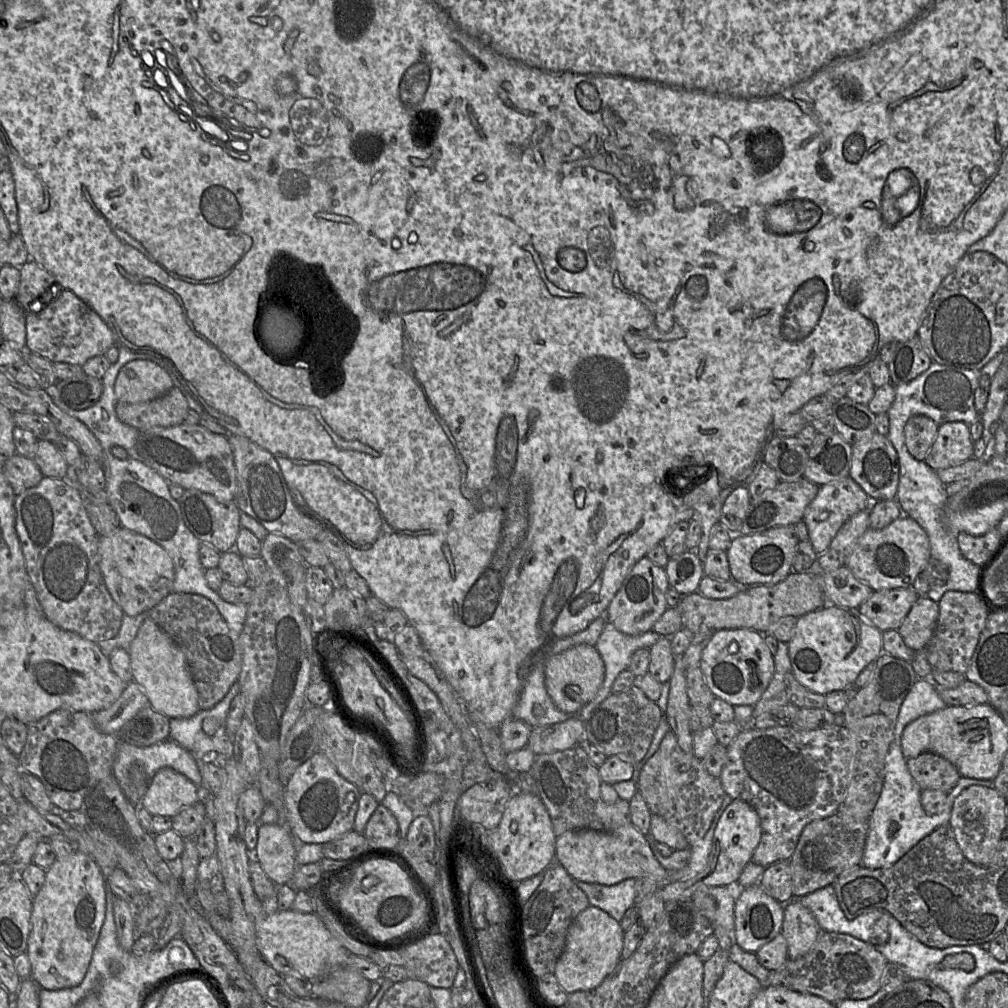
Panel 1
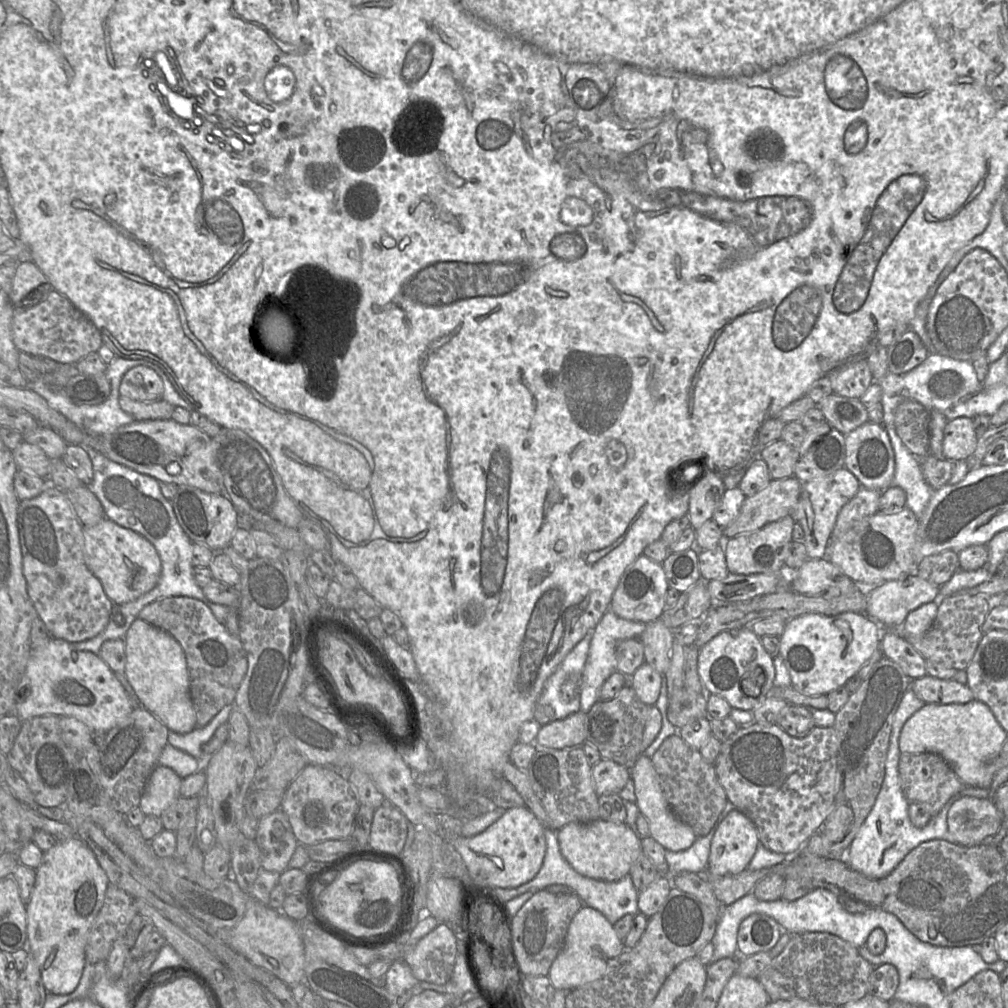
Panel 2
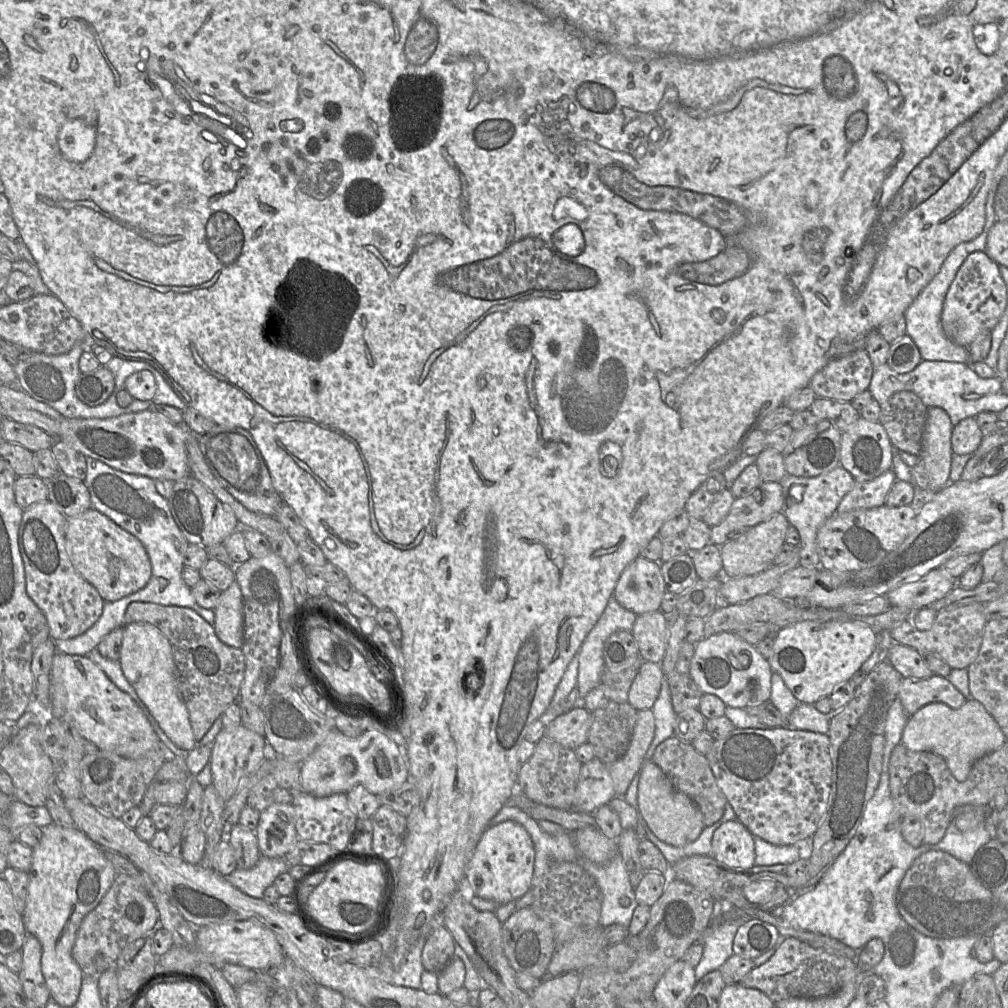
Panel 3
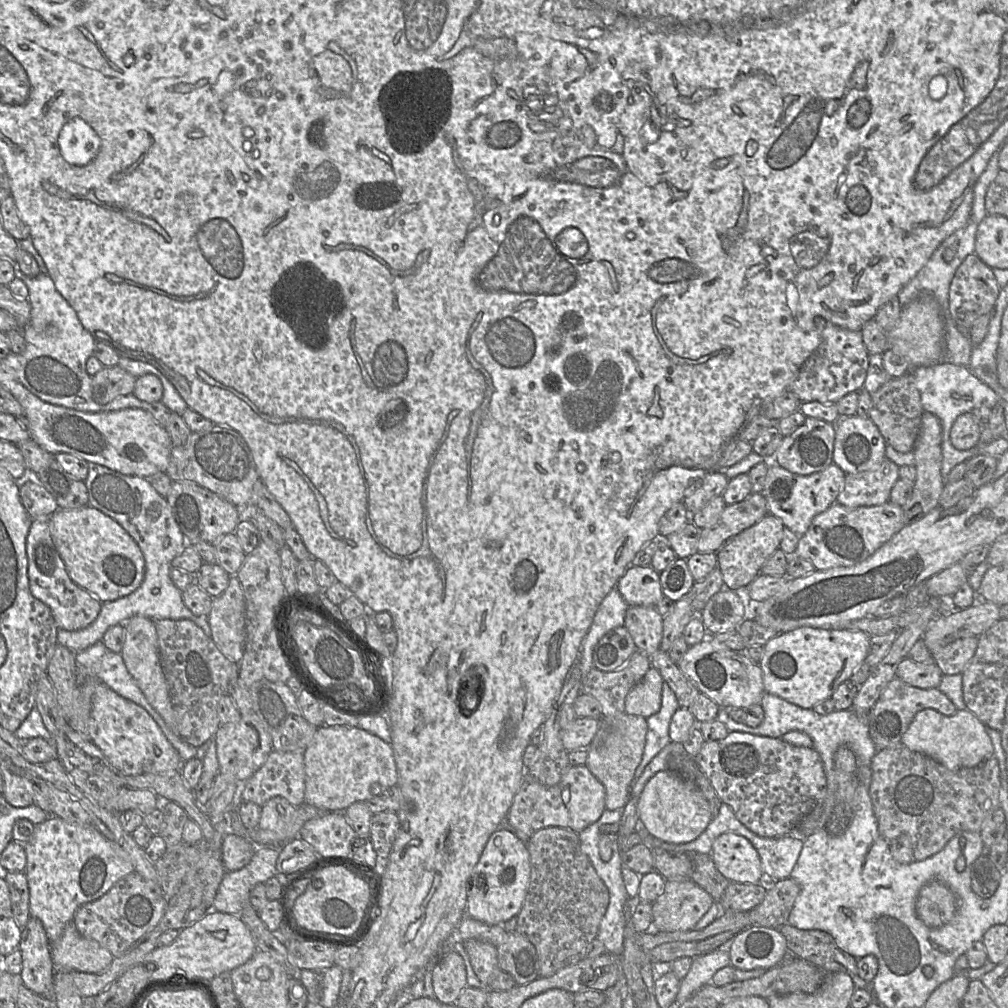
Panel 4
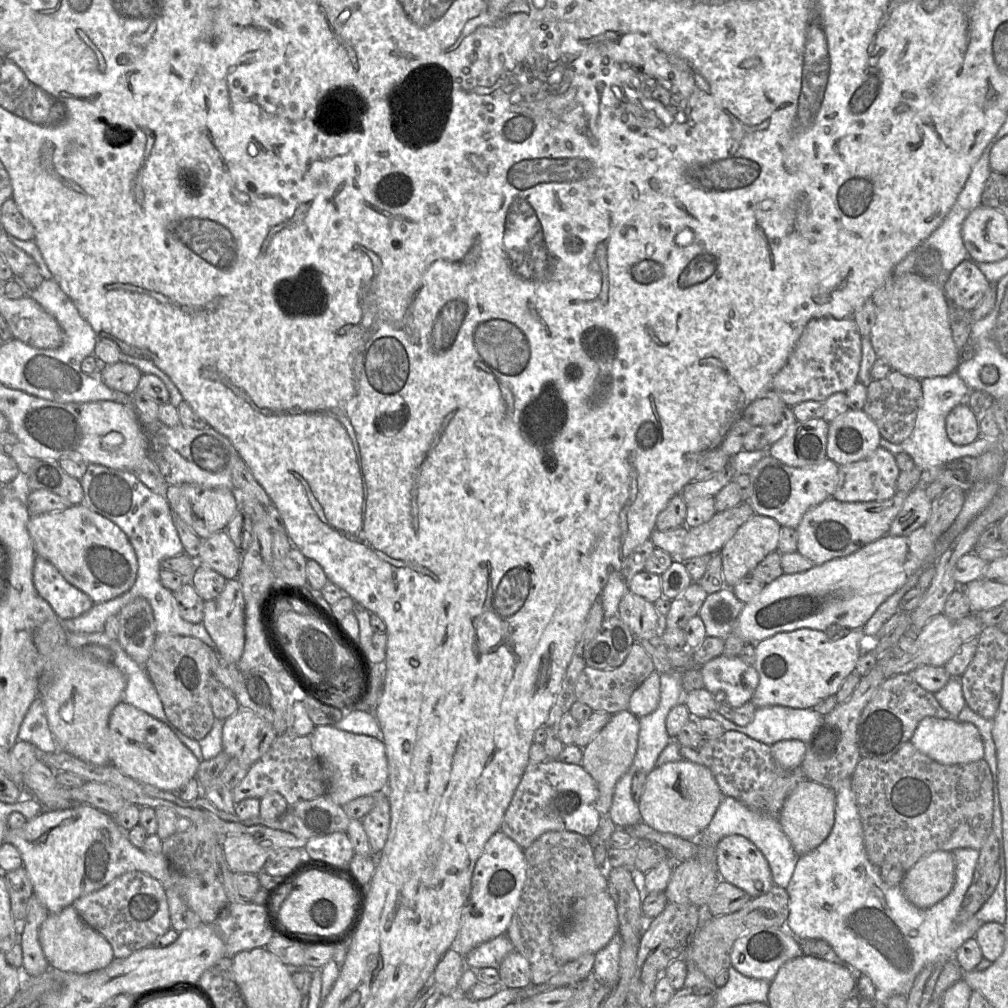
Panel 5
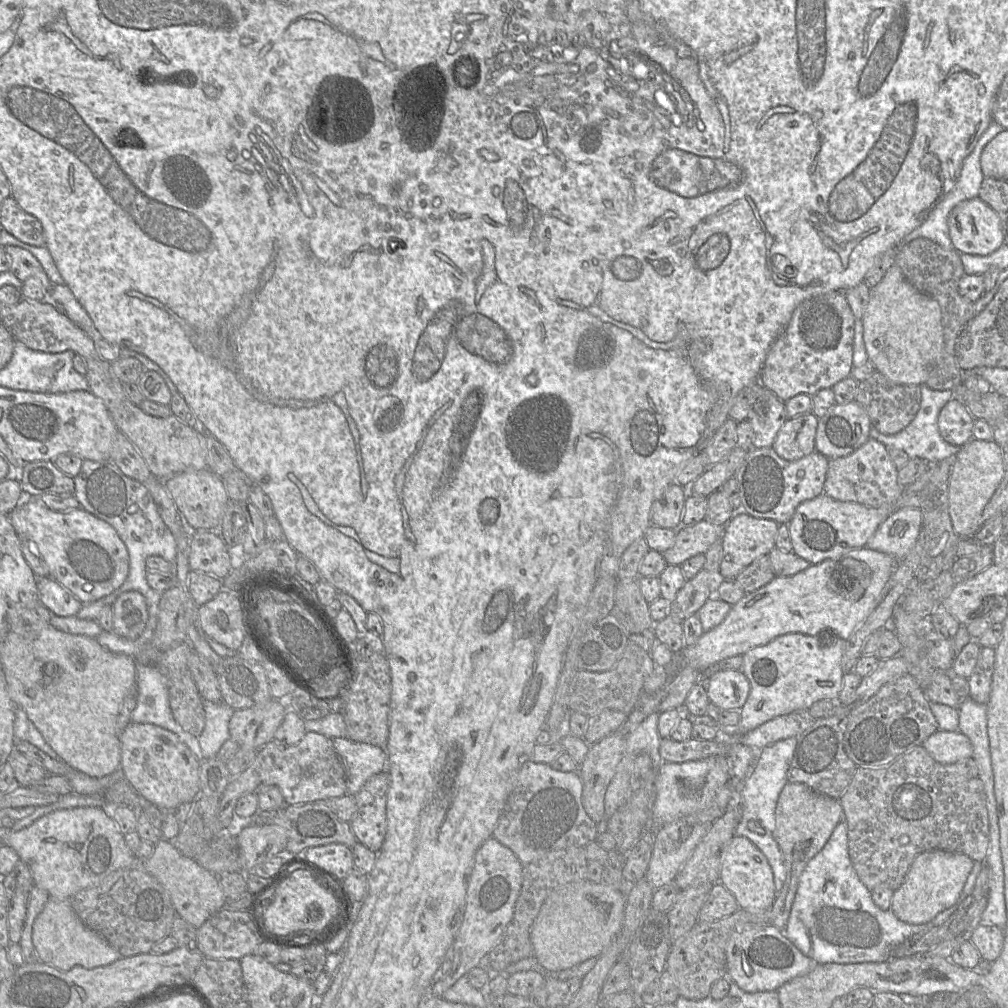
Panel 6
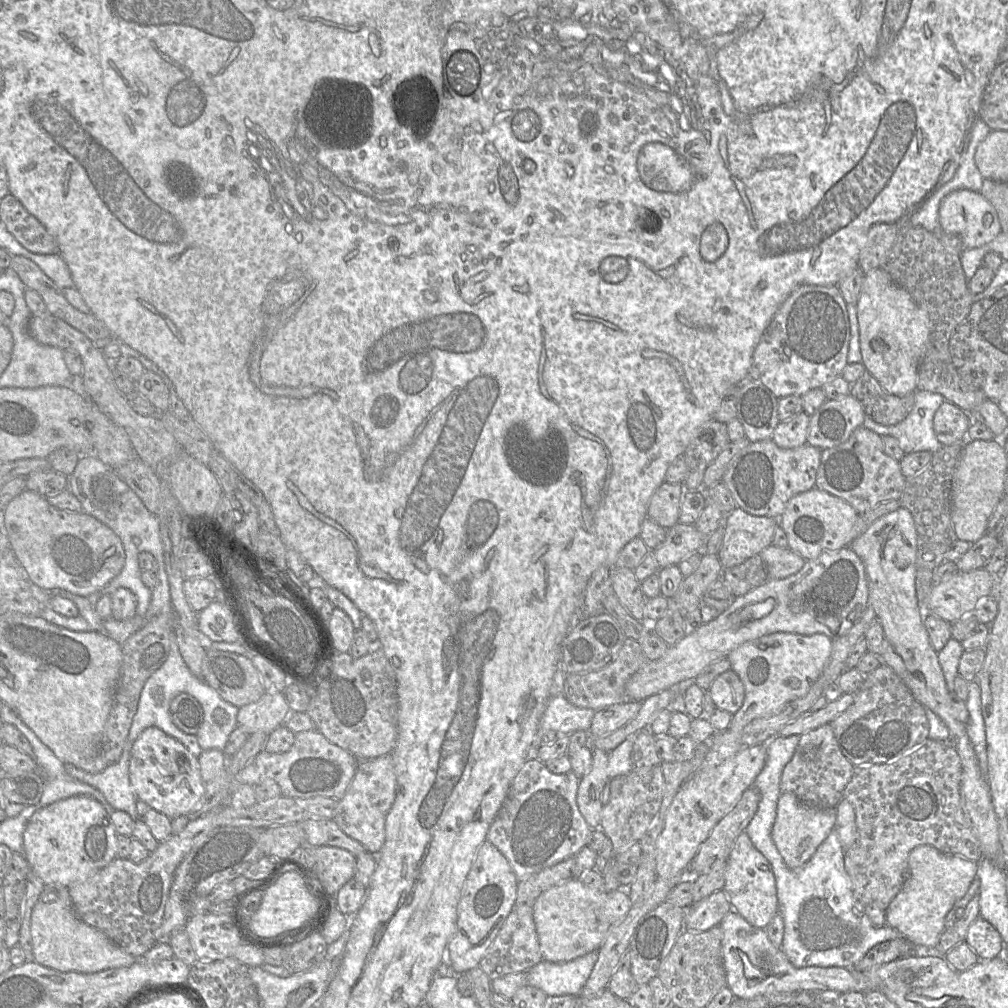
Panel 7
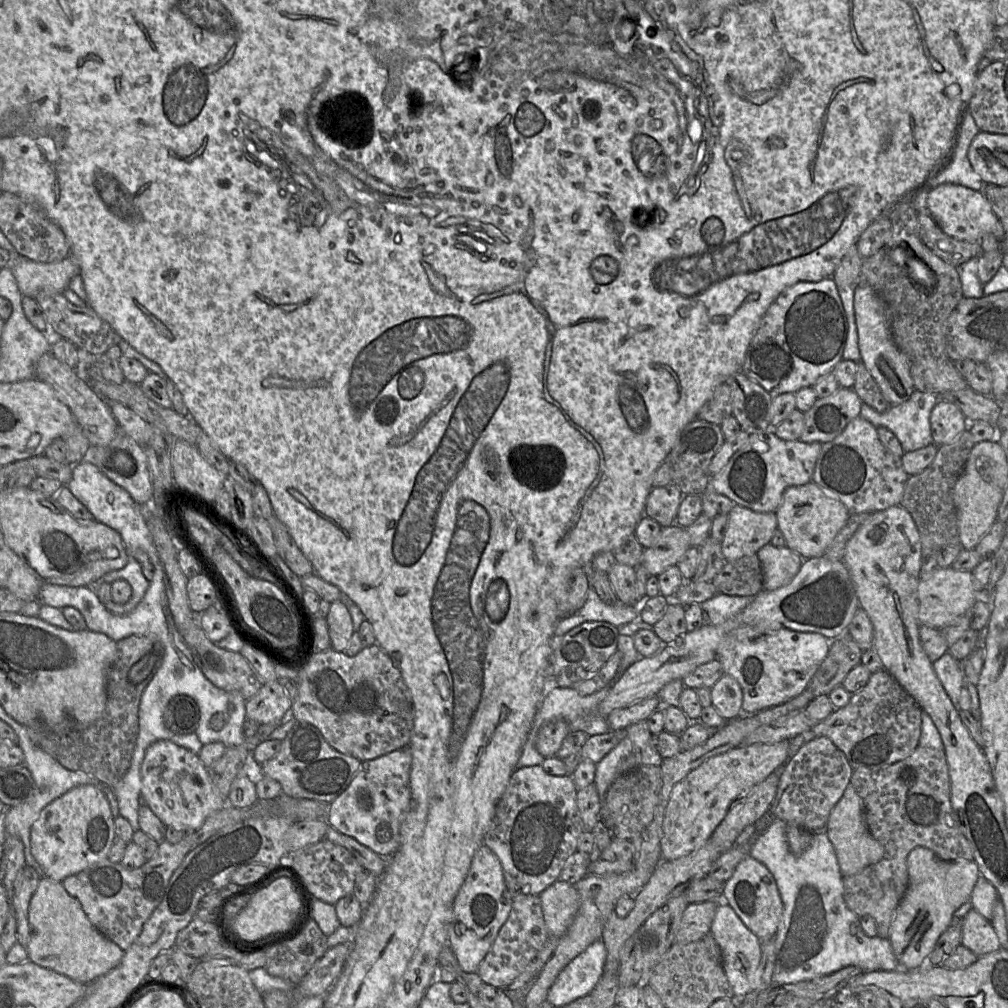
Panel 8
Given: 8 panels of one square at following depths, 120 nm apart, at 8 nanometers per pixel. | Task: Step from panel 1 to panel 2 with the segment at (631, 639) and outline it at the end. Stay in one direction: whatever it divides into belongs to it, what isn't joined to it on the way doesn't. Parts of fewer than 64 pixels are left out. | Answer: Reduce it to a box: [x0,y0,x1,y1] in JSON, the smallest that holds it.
[580,609,647,713]

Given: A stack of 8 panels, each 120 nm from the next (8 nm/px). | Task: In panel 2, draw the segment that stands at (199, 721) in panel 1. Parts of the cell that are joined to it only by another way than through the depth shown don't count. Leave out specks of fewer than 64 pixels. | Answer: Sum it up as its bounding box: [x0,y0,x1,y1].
[168,702,236,759]

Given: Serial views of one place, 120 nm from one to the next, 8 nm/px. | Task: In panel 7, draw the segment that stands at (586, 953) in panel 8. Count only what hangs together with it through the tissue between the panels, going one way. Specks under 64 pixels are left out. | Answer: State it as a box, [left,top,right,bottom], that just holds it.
[526,950,597,996]

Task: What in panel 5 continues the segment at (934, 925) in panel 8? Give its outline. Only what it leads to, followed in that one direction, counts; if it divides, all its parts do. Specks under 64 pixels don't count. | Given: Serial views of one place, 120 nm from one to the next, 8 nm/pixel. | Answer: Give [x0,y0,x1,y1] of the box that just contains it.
[901,850,955,909]

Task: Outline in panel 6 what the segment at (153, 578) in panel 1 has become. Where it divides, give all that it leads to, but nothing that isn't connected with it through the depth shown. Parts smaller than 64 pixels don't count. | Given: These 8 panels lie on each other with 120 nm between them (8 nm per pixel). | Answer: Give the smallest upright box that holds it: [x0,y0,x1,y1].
[9,495,129,604]

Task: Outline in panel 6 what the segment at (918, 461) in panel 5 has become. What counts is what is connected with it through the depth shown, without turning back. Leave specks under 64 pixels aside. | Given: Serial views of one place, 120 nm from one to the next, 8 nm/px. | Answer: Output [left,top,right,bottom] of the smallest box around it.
[870,384,960,464]

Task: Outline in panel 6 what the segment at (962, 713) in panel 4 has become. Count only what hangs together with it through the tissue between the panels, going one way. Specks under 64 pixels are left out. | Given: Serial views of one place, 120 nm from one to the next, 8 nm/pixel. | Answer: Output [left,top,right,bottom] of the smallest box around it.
[922,730,973,764]

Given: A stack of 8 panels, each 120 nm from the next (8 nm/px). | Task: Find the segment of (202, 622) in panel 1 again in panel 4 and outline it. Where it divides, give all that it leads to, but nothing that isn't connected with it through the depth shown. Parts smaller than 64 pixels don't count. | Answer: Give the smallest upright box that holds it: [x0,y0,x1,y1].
[153,620,238,747]

